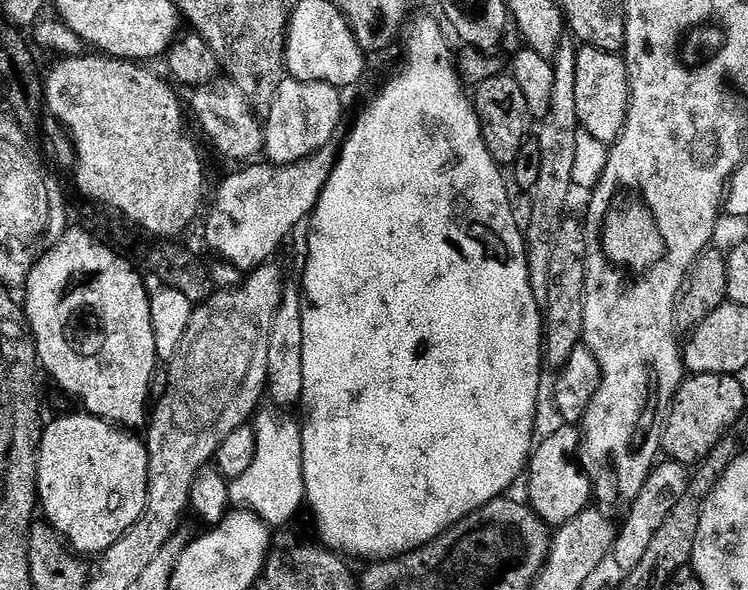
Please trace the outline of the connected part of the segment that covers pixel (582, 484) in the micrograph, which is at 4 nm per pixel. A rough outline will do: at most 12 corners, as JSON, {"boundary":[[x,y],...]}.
{"boundary":[[561,426],[526,468],[532,511],[556,526],[593,503],[582,436]]}

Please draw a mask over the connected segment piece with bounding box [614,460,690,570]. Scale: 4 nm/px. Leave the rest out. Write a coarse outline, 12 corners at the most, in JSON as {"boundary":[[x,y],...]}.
{"boundary":[[676,460],[649,471],[619,525],[614,560],[638,566],[685,495],[689,469]]}

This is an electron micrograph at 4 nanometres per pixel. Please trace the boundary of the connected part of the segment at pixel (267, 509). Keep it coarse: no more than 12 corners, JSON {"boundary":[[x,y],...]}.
{"boundary":[[272,444],[229,483],[233,505],[284,526],[304,504],[304,460]]}

